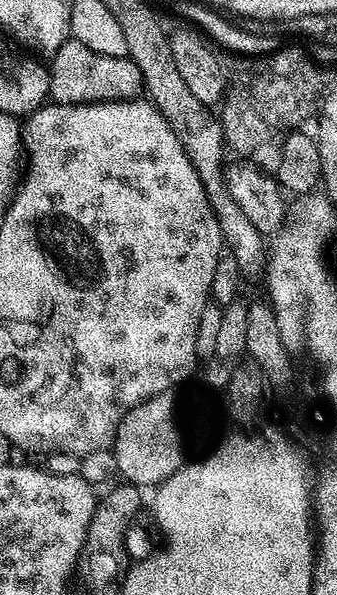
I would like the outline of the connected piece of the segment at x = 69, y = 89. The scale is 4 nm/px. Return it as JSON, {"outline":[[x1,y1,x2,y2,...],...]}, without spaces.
{"outline":[[66,40,47,66,48,96,57,105,91,105,97,101,131,101,141,92,141,75,131,57,98,55,82,43]]}

